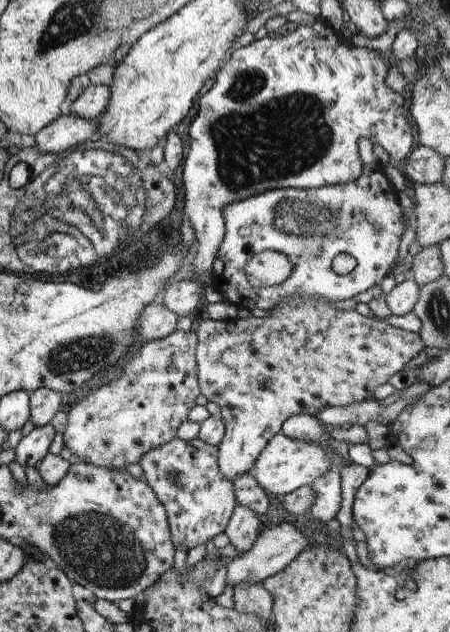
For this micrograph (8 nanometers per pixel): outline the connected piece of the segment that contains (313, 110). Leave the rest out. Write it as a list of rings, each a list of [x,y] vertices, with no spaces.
[[[317,21],[315,24],[299,25],[292,30],[284,32],[275,32],[274,37],[265,36],[261,39],[256,37],[248,45],[235,46],[228,57],[226,63],[215,72],[213,85],[198,99],[199,108],[193,121],[188,125],[188,137],[190,139],[190,150],[186,153],[186,158],[182,161],[182,185],[184,193],[184,213],[188,216],[190,227],[195,236],[195,258],[191,261],[192,278],[199,279],[202,272],[210,272],[213,266],[213,260],[217,255],[218,247],[224,238],[224,216],[222,210],[226,205],[250,198],[256,194],[266,192],[267,190],[294,188],[294,189],[314,189],[328,185],[344,185],[348,181],[356,180],[361,173],[362,163],[360,163],[359,153],[357,151],[357,141],[360,138],[366,138],[372,145],[376,143],[383,147],[384,151],[390,157],[391,165],[396,168],[400,161],[404,161],[411,149],[412,131],[410,125],[405,122],[402,116],[402,105],[404,99],[401,93],[393,92],[384,84],[384,77],[387,73],[386,62],[382,56],[392,56],[396,59],[414,56],[414,50],[418,46],[418,40],[414,32],[410,30],[400,30],[391,41],[389,53],[380,53],[378,50],[362,48],[354,45],[342,43],[338,37],[338,31],[332,28],[328,23]]]

